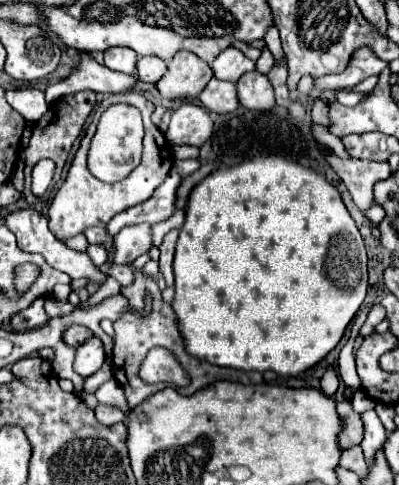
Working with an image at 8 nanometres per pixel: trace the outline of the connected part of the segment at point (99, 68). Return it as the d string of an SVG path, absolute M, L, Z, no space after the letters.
M78 53L78 63L72 73L58 83L48 85L46 89L46 103L58 101L68 93L78 91L94 91L94 93L120 93L132 89L136 83L136 75L124 75L106 69L104 65L96 63L90 53Z

